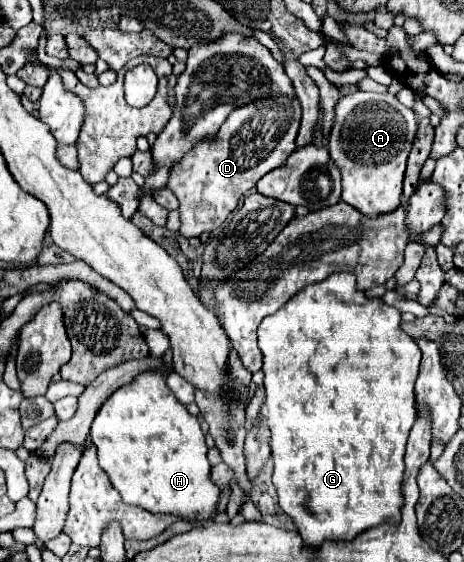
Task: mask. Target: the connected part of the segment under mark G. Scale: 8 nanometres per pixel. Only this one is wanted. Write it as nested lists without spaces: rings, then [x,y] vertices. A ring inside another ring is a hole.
[[[339,271],[321,283],[307,285],[281,311],[267,315],[257,337],[263,353],[267,425],[275,461],[273,485],[279,493],[279,507],[293,517],[305,543],[353,539],[367,527],[399,523],[403,455],[417,417],[413,385],[421,361],[417,343],[401,331],[401,313],[383,299],[369,299],[365,291],[357,291],[355,275]]]

